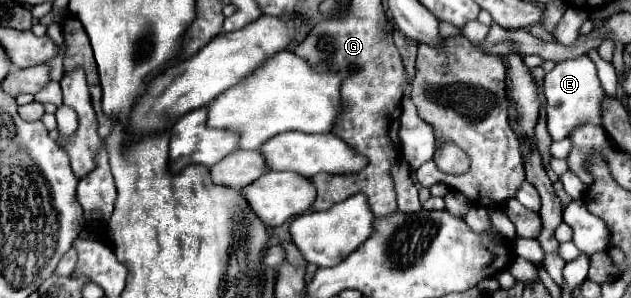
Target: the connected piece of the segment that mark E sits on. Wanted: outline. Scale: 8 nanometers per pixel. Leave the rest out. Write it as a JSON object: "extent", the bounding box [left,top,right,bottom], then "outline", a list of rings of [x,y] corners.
{"extent":[543,55,605,141],"outline":[[[581,55],[577,59],[569,59],[569,61],[557,63],[553,67],[553,71],[549,71],[545,75],[543,95],[547,99],[547,103],[545,103],[547,131],[549,131],[553,141],[565,139],[579,123],[601,123],[599,103],[601,103],[605,91],[599,85],[597,67],[587,55]]]}

